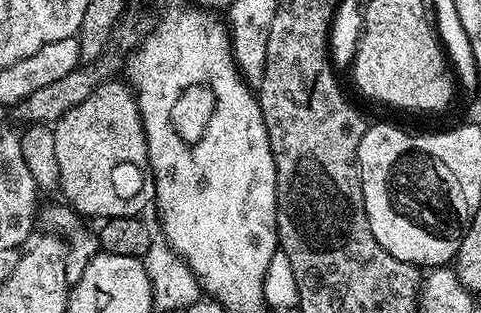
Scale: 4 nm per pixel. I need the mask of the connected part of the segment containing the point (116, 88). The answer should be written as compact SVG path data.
M112 78L103 81L95 87L93 94L89 94L89 98L85 98L85 102L73 106L73 110L69 110L53 125L57 142L58 191L63 192L62 199L70 205L72 211L83 218L99 216L112 220L122 216L139 216L147 207L152 207L155 198L155 179L151 176L139 104L130 83L120 80Z

